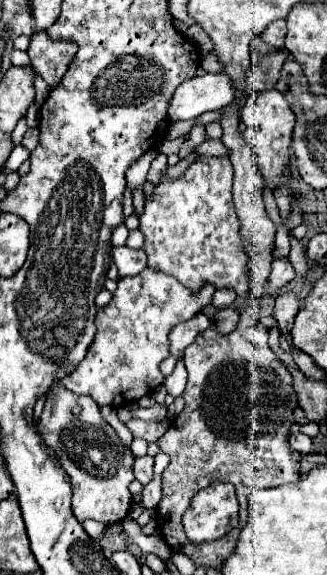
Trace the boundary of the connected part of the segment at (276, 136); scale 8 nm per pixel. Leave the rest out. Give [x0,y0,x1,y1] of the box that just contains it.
[242,86,294,188]

